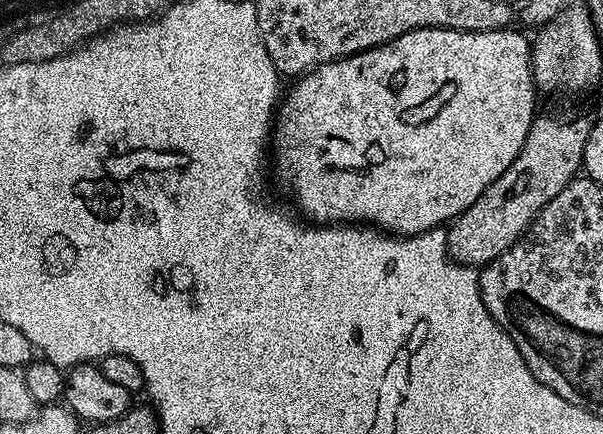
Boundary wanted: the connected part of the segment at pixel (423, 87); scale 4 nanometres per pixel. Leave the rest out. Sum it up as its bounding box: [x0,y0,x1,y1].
[271,28,539,236]

